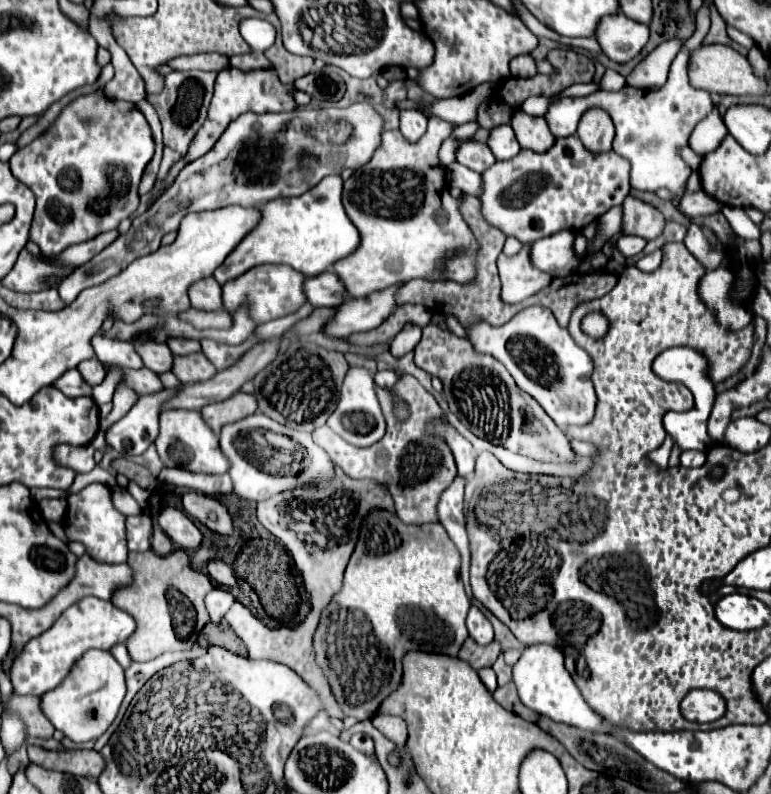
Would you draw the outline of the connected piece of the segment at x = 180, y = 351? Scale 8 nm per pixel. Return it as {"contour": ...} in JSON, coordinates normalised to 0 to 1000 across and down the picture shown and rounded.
{"contour":[[[217,427],[217,437],[222,437],[222,442],[227,447],[245,447],[253,442],[261,442],[258,432],[253,432],[253,427]]]}

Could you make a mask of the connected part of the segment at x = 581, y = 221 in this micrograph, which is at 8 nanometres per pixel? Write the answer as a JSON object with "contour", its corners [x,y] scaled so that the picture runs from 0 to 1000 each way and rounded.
{"contour":[[[738,170],[735,175],[720,175],[720,185],[707,193],[694,190],[673,190],[668,200],[660,203],[645,203],[632,215],[624,218],[626,225],[626,246],[621,246],[624,253],[624,271],[652,291],[655,296],[671,298],[676,306],[691,306],[702,298],[717,296],[730,288],[756,288],[767,278],[777,276],[782,268],[787,268],[792,261],[805,258],[808,251],[816,246],[816,205],[813,200],[798,195],[798,190],[787,190],[782,195],[772,195],[769,190],[761,190],[756,180],[751,180],[748,170]]]}

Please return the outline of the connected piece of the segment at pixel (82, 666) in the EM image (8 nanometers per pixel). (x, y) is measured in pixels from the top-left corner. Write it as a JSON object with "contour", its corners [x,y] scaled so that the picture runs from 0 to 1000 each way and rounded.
{"contour":[[[118,817],[113,820],[113,825],[108,825],[108,830],[102,830],[102,835],[97,835],[92,850],[87,850],[87,855],[82,855],[82,860],[71,865],[71,870],[61,870],[61,875],[53,875],[53,890],[56,901],[61,901],[71,918],[82,921],[84,928],[97,936],[110,936],[115,931],[131,928],[139,921],[139,916],[152,903],[160,878],[160,840],[141,820]]]}

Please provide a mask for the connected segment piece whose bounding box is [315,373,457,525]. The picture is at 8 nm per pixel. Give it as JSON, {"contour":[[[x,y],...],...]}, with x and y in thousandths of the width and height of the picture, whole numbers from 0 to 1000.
{"contour":[[[528,470],[512,485],[512,495],[518,495],[518,500],[530,508],[533,523],[528,530],[512,528],[510,503],[502,492],[489,487],[486,495],[489,495],[494,518],[502,530],[502,545],[492,558],[486,558],[481,563],[460,563],[460,560],[450,558],[447,553],[442,553],[440,548],[429,545],[429,540],[424,540],[424,538],[411,540],[409,555],[458,603],[484,603],[484,606],[499,611],[499,593],[502,593],[502,616],[512,631],[515,651],[523,659],[538,659],[538,661],[562,659],[562,656],[567,656],[564,641],[567,641],[569,623],[590,603],[593,588],[590,588],[582,563],[572,553],[551,545],[551,533],[562,525],[575,525],[577,520],[567,510],[564,500],[554,490],[549,490],[549,485],[536,472],[528,472]]]}

